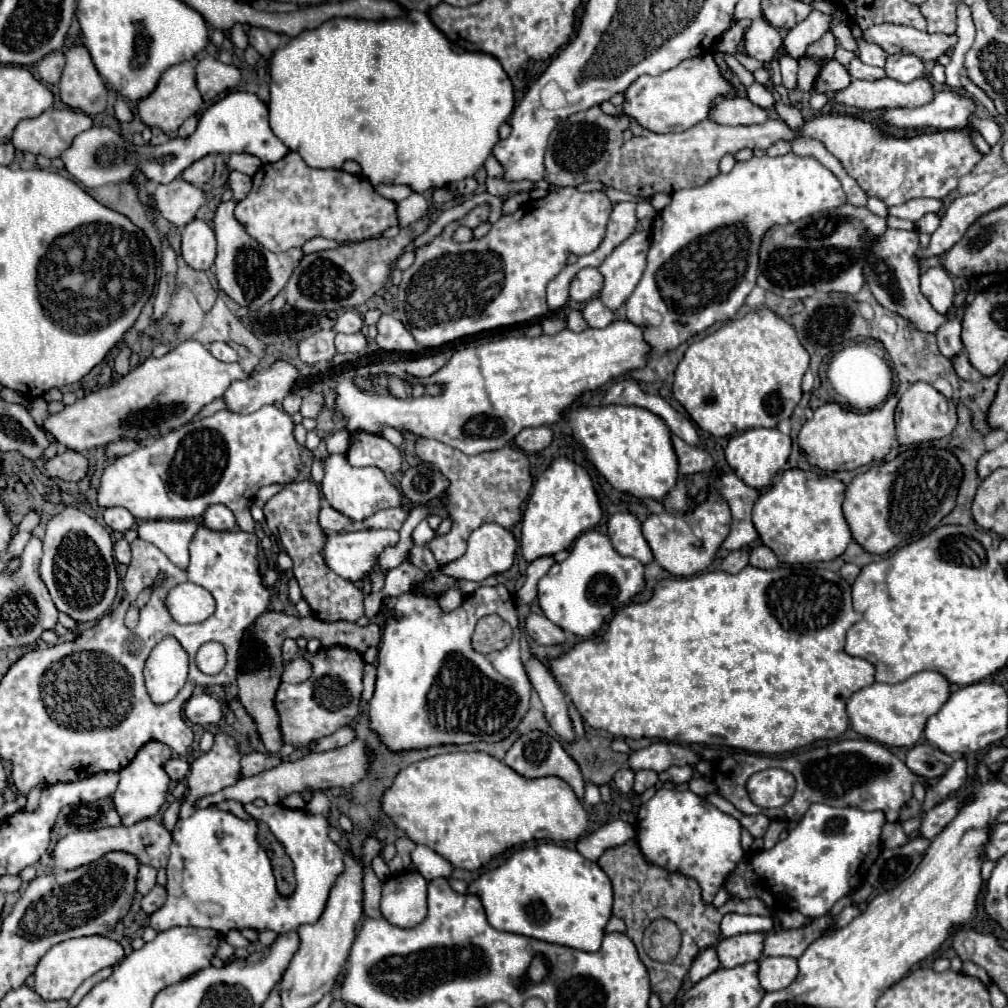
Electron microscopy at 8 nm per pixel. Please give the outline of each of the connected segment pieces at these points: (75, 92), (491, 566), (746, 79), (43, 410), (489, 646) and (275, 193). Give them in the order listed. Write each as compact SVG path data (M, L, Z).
M73 46L67 54L67 64L59 80L59 96L63 104L81 110L87 116L105 112L107 88L101 80L85 46Z
M483 524L483 526L479 526L477 530L471 532L469 544L467 544L467 552L461 558L441 566L441 572L451 576L451 578L481 582L481 580L485 580L485 578L489 578L493 574L507 572L513 566L515 550L517 550L517 542L515 542L513 534L507 528L503 528L499 524Z
M729 54L724 55L725 61L730 67L730 69L738 76L740 82L747 88L753 82L755 82L755 78L753 76L753 73L751 73L748 70L745 70L745 67L742 66L736 58Z
M37 398L37 400L33 400L33 410L31 410L31 416L33 416L33 420L39 424L39 422L43 422L43 418L47 418L47 402L43 400L43 398Z
M483 616L473 634L473 648L481 654L489 654L505 648L511 642L511 626L499 616Z
M289 152L283 160L263 164L255 172L249 194L235 206L235 218L263 248L285 252L315 236L339 244L377 238L387 228L397 226L395 210L397 204L379 196L367 178L343 170L315 170L297 152Z

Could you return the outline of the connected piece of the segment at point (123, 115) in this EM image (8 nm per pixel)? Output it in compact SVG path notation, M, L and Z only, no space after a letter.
M123 98L115 100L115 116L119 118L119 122L131 122L133 120L133 110Z

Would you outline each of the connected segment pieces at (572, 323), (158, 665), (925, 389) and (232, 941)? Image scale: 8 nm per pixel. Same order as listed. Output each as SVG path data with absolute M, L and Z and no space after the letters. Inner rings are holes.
M571 310L567 316L567 328L573 332L583 332L587 328L587 324L583 322L583 316L579 314L579 310Z
M165 636L155 644L145 662L145 686L147 694L155 704L171 702L183 688L189 670L189 656L183 646L173 638Z
M915 382L907 388L907 392L901 396L897 410L895 410L895 426L897 426L897 442L901 446L921 444L945 438L953 432L957 426L957 408L953 400L939 394L931 384L927 382Z
M239 930L229 931L225 937L225 941L235 948L246 948L250 942L241 934Z

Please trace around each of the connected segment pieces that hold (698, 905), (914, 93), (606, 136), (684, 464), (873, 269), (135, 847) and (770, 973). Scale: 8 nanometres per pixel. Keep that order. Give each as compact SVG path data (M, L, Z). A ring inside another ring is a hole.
M627 842L623 846L615 846L611 850L605 850L603 856L597 862L601 866L601 870L611 878L613 884L613 914L617 918L621 918L627 924L627 936L633 940L633 944L637 946L639 958L643 960L643 964L647 966L649 978L651 978L651 990L659 996L661 1004L667 1006L679 992L685 974L689 972L689 966L693 962L693 958L705 950L715 946L715 942L719 942L719 922L725 914L729 912L739 912L744 915L771 915L772 911L765 906L763 900L759 898L729 898L721 908L715 908L713 904L705 904L701 898L701 888L697 884L697 880L683 876L679 872L669 872L661 866L655 866L651 862L647 862L637 844L635 842ZM655 918L669 918L673 922L677 922L677 926L683 932L683 944L681 944L681 952L675 960L671 960L669 964L657 964L655 960L651 960L643 946L641 946L641 938L643 938L643 930L649 926L651 920Z
M881 78L875 82L853 80L845 90L835 92L833 100L863 110L885 110L885 108L915 108L931 102L935 96L933 86L927 78L915 78L909 84L895 82L893 78Z
M593 106L589 110L571 114L549 136L549 146L545 152L545 180L551 186L563 188L563 186L579 186L589 180L599 180L615 190L631 192L635 198L649 200L657 192L673 194L681 188L695 188L703 186L707 178L713 178L719 174L719 160L731 152L739 152L741 148L769 148L771 142L777 140L793 140L793 130L783 120L767 120L763 124L751 124L751 126L721 126L713 122L711 118L691 126L685 132L679 134L655 134L651 130L645 130L639 126L633 118L627 118L625 114L619 116L607 116L599 106Z
M675 434L671 436L671 440L673 440L675 454L677 454L681 476L689 476L689 474L695 474L695 472L701 472L701 470L713 470L715 468L715 462L705 448L691 446L691 444L683 442L681 438L677 438Z
M887 230L887 234L869 248L863 272L865 272L865 280L873 296L877 298L881 306L911 320L923 332L937 332L937 328L947 318L943 314L935 314L935 310L931 310L931 304L927 302L927 298L923 298L919 290L919 264L915 258L917 248L919 248L919 236L915 230L911 232L909 230ZM877 262L887 266L887 270L891 272L877 272Z
M153 818L139 820L133 826L115 826L115 828L99 828L91 832L73 832L63 836L53 850L53 868L55 870L73 870L79 866L85 866L87 862L95 862L95 858L101 858L103 854L111 850L127 850L139 858L141 864L149 864L155 868L161 868L167 864L169 858L169 846L171 846L171 834L165 830L165 826Z
M787 956L761 958L759 960L759 982L765 992L775 992L787 988L797 978L797 960Z

